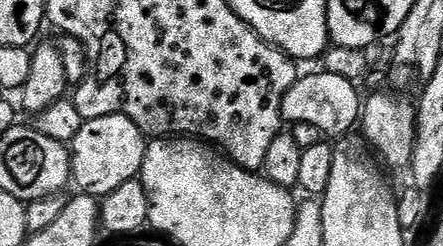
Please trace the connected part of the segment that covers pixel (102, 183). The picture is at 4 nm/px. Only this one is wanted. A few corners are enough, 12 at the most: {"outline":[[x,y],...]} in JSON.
{"outline":[[124,115],[84,121],[71,183],[102,197],[140,178],[148,136]]}

